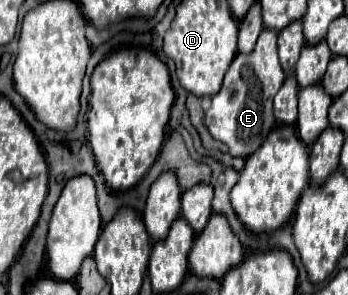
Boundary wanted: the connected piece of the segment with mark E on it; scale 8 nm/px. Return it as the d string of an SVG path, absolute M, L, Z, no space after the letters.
M265 28L251 52L237 54L223 80L223 88L205 104L205 126L215 140L229 146L233 156L247 158L275 126L273 98L285 80L285 72L275 54L275 38L277 32Z

